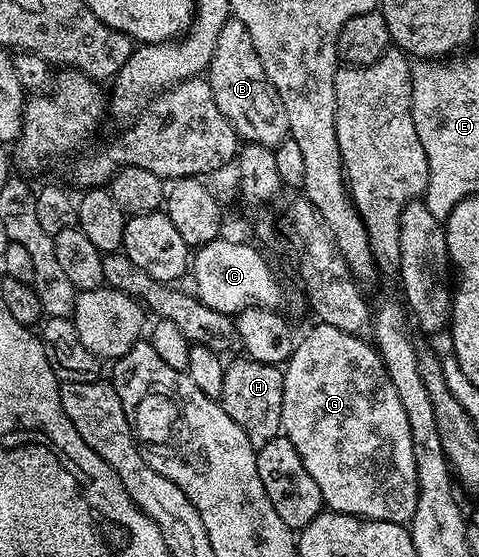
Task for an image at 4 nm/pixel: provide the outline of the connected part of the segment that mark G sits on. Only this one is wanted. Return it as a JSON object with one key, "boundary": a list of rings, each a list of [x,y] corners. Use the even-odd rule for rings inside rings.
{"boundary":[[[317,322],[315,326],[316,328],[301,343],[299,340],[295,344],[292,357],[283,368],[284,396],[282,397],[282,421],[280,422],[282,434],[290,441],[290,445],[294,445],[294,449],[298,449],[298,457],[302,457],[302,465],[306,465],[306,473],[314,477],[314,482],[317,483],[318,490],[322,493],[327,510],[357,515],[360,519],[411,524],[414,509],[418,509],[418,473],[414,461],[414,445],[410,437],[410,421],[406,417],[406,409],[402,409],[402,401],[398,401],[398,389],[394,389],[380,355],[369,340],[359,339],[350,333],[342,333],[342,329],[334,329],[334,325]]]}

